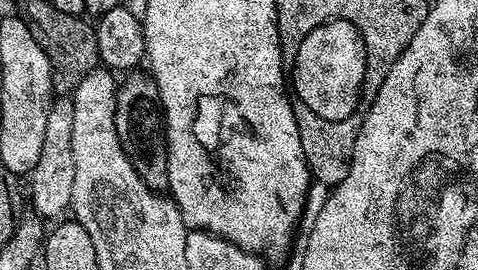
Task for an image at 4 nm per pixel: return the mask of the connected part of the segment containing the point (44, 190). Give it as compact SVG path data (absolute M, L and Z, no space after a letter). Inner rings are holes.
M57 96L49 105L47 129L43 135L43 149L35 168L28 174L29 198L33 201L34 215L42 219L57 220L72 207L71 188L75 188L75 160L71 152L71 131L75 125L75 104L72 97ZM61 214L61 215L60 215Z

